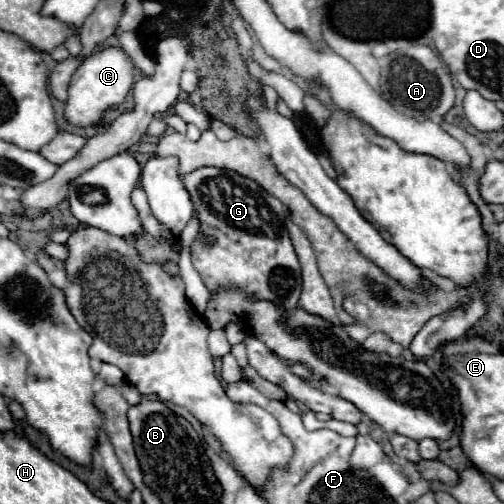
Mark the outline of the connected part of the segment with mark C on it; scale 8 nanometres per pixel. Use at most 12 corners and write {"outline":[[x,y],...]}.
{"outline":[[123,48],[91,54],[69,84],[67,122],[93,126],[121,104],[135,64]]}

